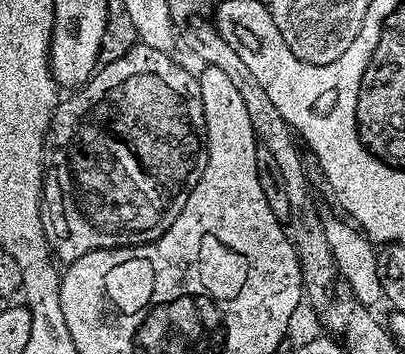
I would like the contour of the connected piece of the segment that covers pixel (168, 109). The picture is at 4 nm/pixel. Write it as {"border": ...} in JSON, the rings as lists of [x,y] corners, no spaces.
{"border":[[[136,43],[129,52],[121,55],[121,59],[113,59],[113,63],[103,65],[86,85],[64,96],[56,105],[55,113],[51,116],[51,128],[47,130],[47,143],[43,147],[43,205],[47,243],[52,254],[60,262],[76,261],[81,259],[81,255],[89,255],[91,251],[98,249],[117,249],[120,245],[146,245],[149,241],[155,241],[171,226],[173,219],[181,215],[181,207],[185,207],[189,191],[197,187],[197,179],[201,179],[201,171],[207,162],[207,138],[203,128],[201,91],[196,74],[191,74],[185,66],[178,65],[173,58],[171,53],[162,53],[148,45]]]}

